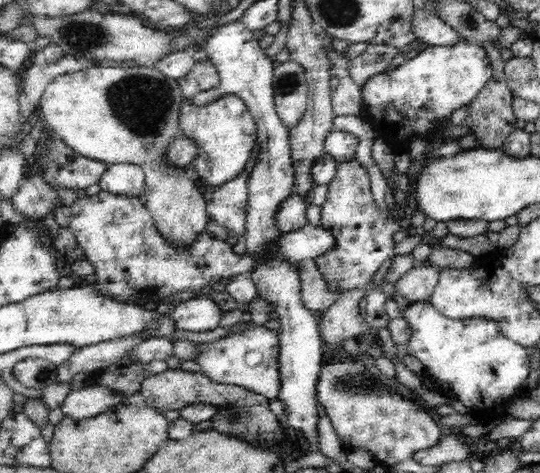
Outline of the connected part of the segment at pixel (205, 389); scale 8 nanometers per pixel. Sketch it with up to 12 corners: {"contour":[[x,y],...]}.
{"contour":[[192,366],[147,377],[140,403],[165,414],[215,407],[212,429],[282,441],[268,398]]}

